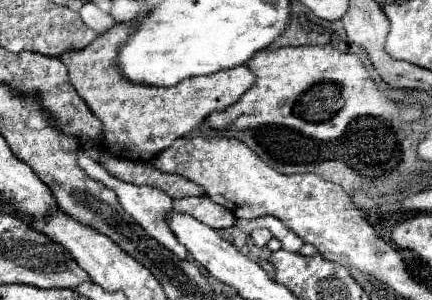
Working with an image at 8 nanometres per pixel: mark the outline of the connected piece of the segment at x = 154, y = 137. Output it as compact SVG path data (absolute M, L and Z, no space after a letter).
M135 22L115 24L89 46L61 56L69 70L69 80L79 96L91 106L91 112L103 122L105 150L129 160L147 162L177 138L191 134L209 114L233 106L255 84L255 74L249 66L221 70L203 78L187 78L171 88L133 84L117 68L117 56L123 42L133 34Z

